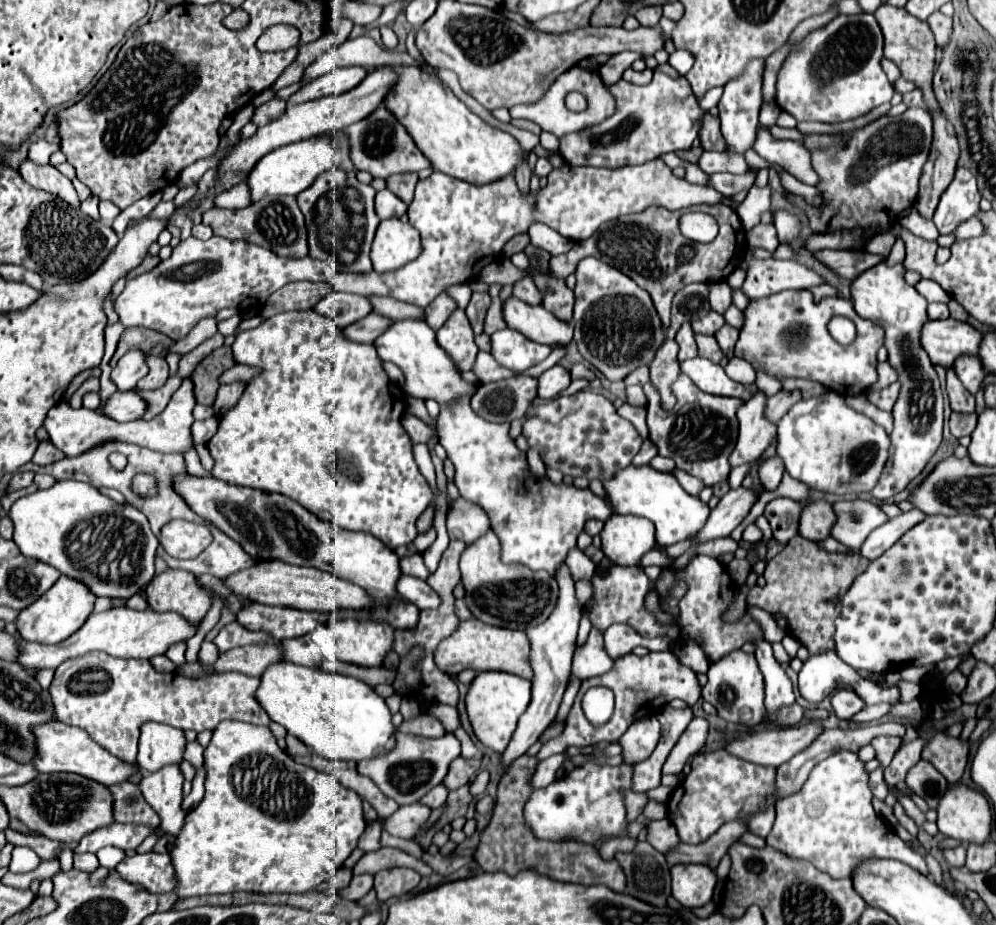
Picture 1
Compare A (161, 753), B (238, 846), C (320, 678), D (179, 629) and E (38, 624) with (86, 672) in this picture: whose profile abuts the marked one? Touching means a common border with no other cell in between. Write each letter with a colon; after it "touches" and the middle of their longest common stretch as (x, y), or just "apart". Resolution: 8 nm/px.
A: touches (159, 723)
B: touches (241, 721)
C: touches (259, 703)
D: touches (104, 652)
E: apart

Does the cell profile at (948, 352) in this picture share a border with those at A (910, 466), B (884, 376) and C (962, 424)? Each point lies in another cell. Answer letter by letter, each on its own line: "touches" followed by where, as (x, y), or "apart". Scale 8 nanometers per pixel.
A: touches (924, 347)
B: apart
C: apart

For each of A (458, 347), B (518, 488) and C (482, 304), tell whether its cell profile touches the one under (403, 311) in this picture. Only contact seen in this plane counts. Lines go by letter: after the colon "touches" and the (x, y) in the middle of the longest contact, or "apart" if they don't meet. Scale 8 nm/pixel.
A: apart
B: touches (410, 318)
C: apart

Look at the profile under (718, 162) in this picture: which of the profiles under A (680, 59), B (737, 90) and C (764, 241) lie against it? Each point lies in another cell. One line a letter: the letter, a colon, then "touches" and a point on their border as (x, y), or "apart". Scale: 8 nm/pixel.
A: apart
B: touches (735, 152)
C: apart

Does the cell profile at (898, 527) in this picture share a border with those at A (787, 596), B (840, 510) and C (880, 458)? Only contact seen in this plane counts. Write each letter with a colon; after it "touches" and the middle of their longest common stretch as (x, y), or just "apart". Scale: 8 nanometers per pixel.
A: touches (863, 556)
B: touches (872, 531)
C: apart

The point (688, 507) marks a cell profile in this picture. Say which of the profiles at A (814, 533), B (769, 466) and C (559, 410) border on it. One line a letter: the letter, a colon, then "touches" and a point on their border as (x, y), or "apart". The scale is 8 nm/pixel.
A: apart
B: apart
C: touches (617, 471)

